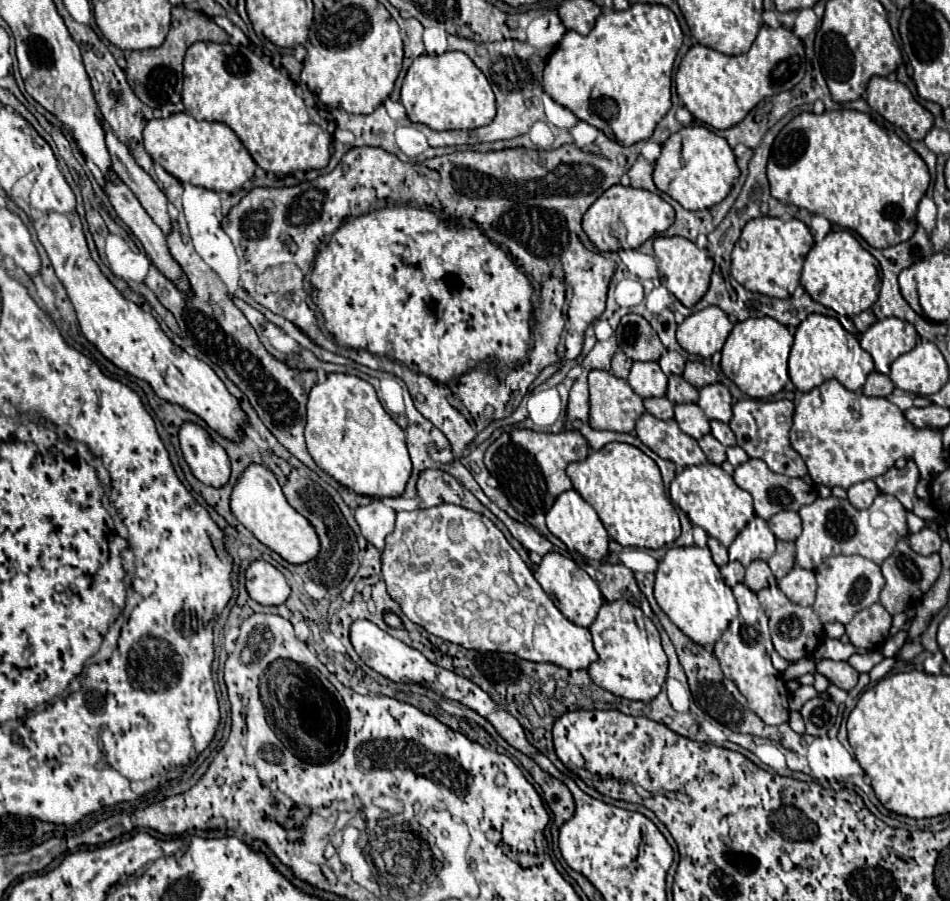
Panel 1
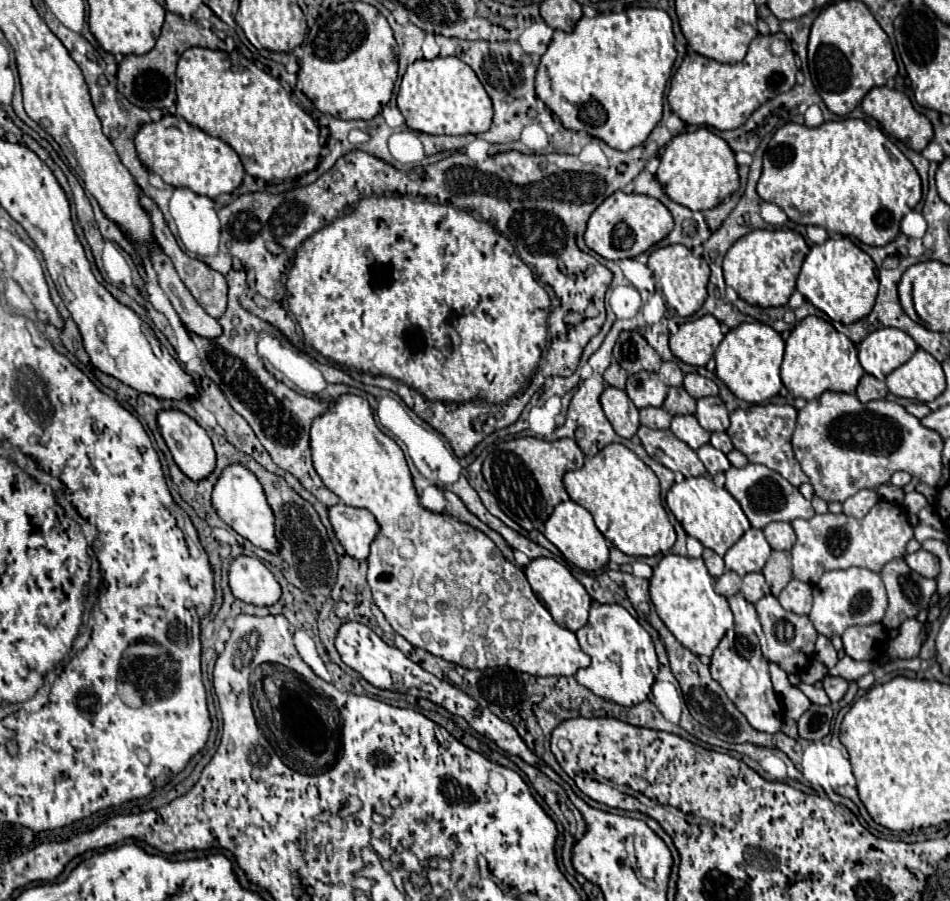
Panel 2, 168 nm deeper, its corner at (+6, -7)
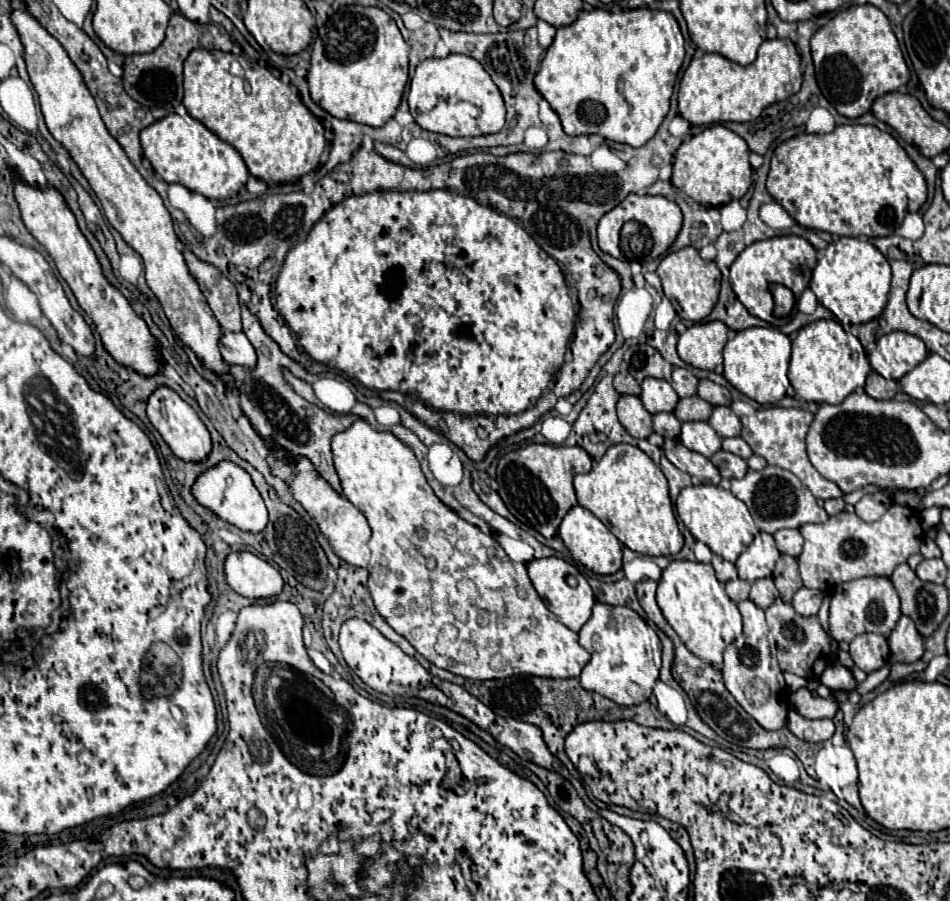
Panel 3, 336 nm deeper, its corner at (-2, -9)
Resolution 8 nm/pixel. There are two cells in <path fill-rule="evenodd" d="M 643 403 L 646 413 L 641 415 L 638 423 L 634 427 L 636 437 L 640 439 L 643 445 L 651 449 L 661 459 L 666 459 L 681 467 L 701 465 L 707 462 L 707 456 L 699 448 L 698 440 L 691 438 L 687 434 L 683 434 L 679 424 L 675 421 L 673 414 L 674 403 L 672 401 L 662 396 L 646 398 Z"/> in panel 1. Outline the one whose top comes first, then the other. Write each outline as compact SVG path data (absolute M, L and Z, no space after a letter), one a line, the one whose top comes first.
M651 397L643 401L646 412L651 413L653 417L666 421L674 418L674 403L667 397Z
M646 412L641 415L634 430L641 443L661 459L681 467L707 462L707 456L699 448L698 440L683 434L675 418L662 421Z

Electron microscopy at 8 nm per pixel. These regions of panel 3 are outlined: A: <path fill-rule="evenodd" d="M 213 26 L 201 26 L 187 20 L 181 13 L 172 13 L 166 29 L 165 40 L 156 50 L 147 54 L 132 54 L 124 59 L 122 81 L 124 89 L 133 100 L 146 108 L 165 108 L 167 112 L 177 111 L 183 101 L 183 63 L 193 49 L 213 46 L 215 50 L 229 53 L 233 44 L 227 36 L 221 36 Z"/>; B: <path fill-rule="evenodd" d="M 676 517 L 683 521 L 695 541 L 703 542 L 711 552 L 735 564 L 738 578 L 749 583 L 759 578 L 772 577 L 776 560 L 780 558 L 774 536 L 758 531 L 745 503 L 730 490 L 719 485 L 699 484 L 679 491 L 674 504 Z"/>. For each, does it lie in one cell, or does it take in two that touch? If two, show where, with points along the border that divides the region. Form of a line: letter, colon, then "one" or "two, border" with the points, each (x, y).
A: one
B: two, border (758, 531), (738, 555), (734, 563)

